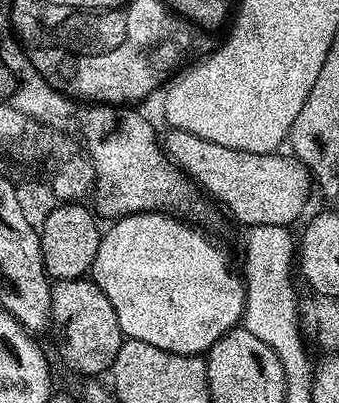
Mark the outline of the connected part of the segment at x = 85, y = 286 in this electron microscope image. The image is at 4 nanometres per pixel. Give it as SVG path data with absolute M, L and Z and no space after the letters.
M90 278L60 279L51 288L51 323L53 331L59 334L59 347L63 350L63 359L75 371L87 375L83 377L99 377L99 374L110 372L113 357L117 357L117 349L121 349L124 334L119 328L117 313L113 313L113 305L109 305L109 297L101 293L101 289Z

